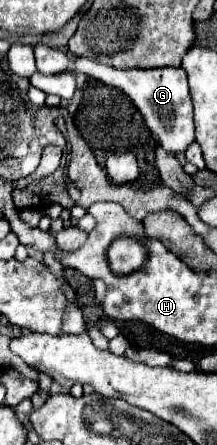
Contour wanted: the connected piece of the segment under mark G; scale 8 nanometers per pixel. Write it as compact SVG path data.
M44 44L34 46L36 70L42 74L60 74L66 70L84 72L108 86L122 90L140 110L146 126L158 136L158 142L168 152L184 152L190 142L194 142L194 120L192 120L192 98L188 90L186 72L182 68L158 68L158 70L116 70L98 60L76 58L70 60L64 52L48 48Z

